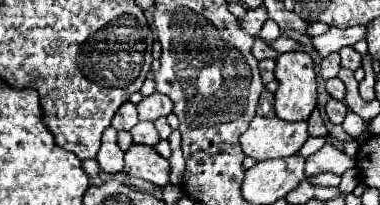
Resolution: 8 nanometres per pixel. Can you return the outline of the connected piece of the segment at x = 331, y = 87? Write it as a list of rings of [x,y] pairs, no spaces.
[[[334,77],[334,79],[330,79],[330,81],[326,81],[326,91],[332,95],[332,97],[336,97],[336,99],[344,99],[344,95],[346,95],[346,87],[344,87],[344,83],[338,79],[338,77]]]

